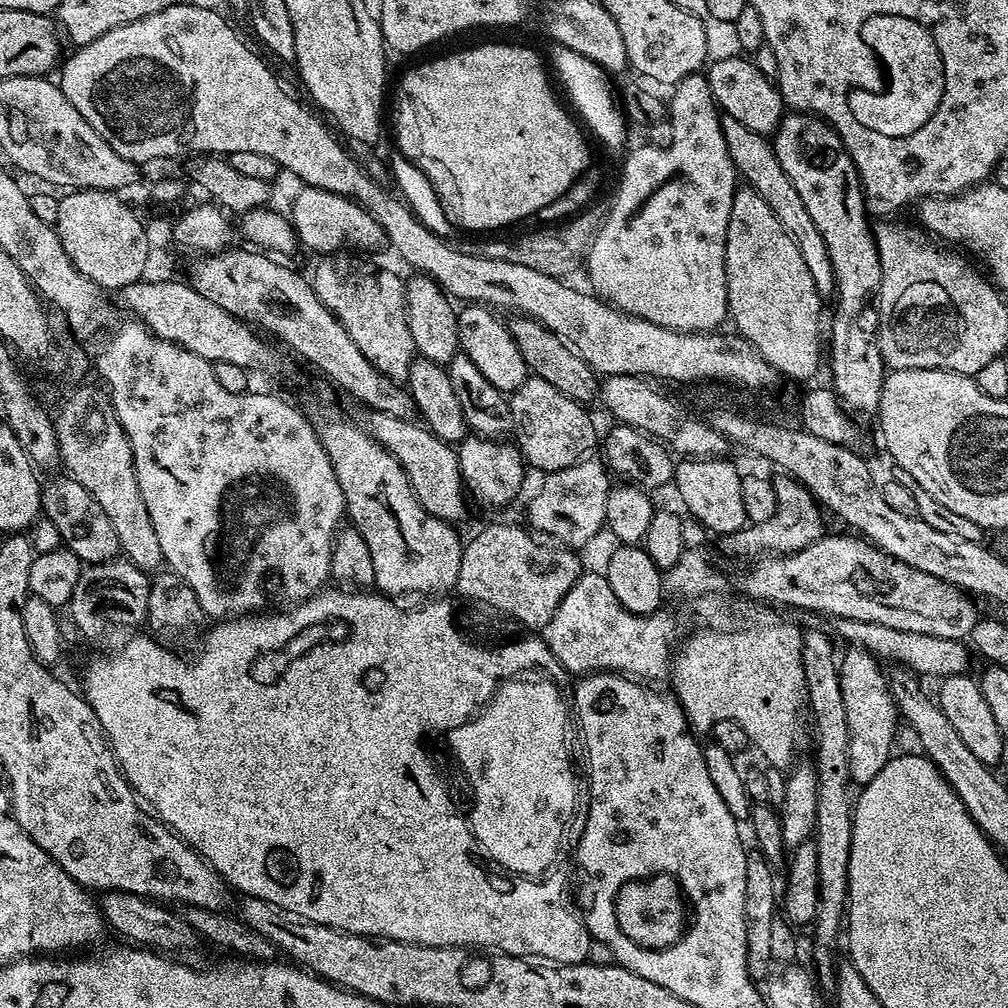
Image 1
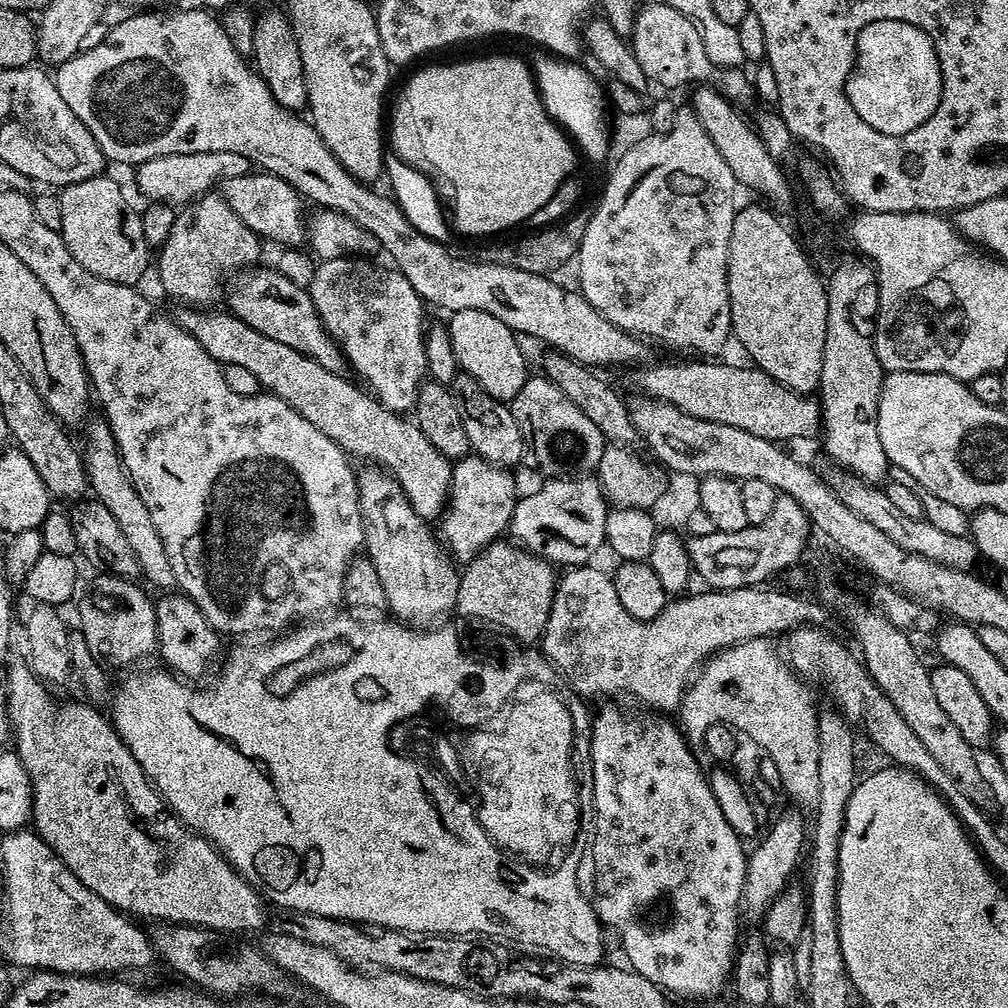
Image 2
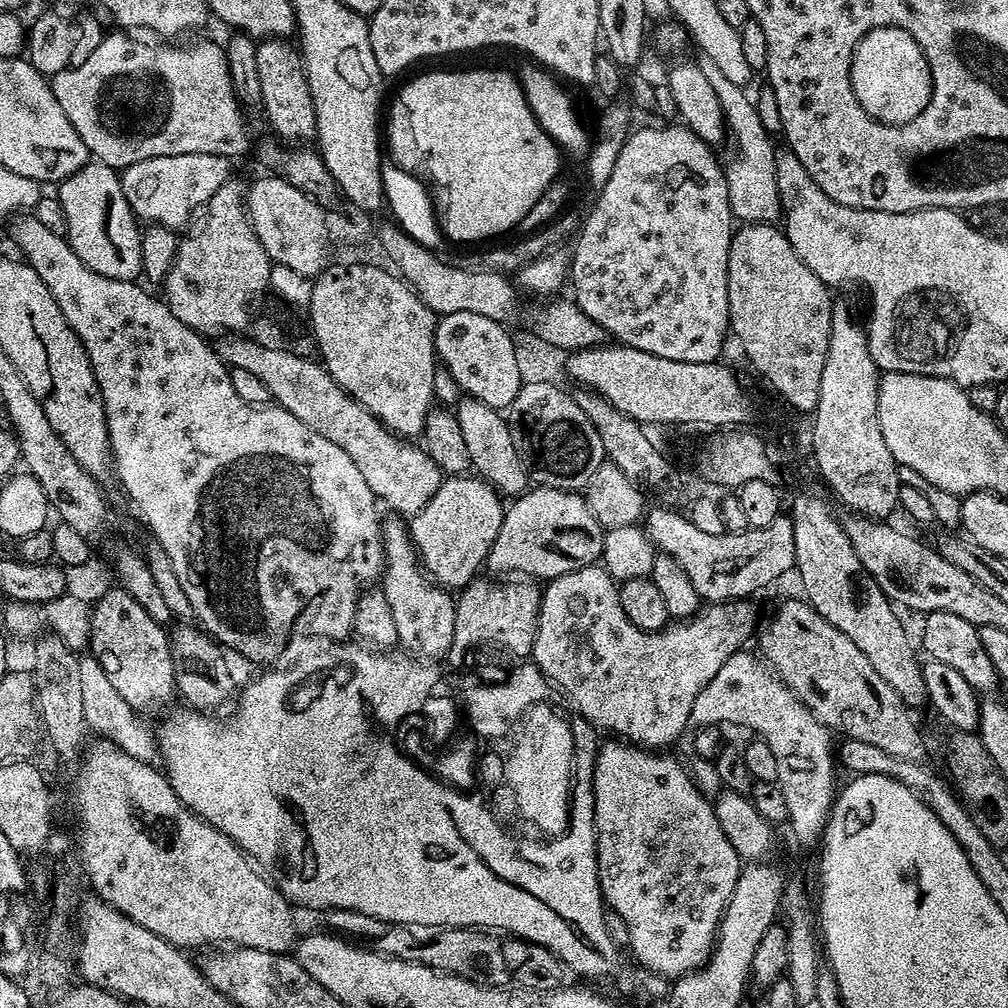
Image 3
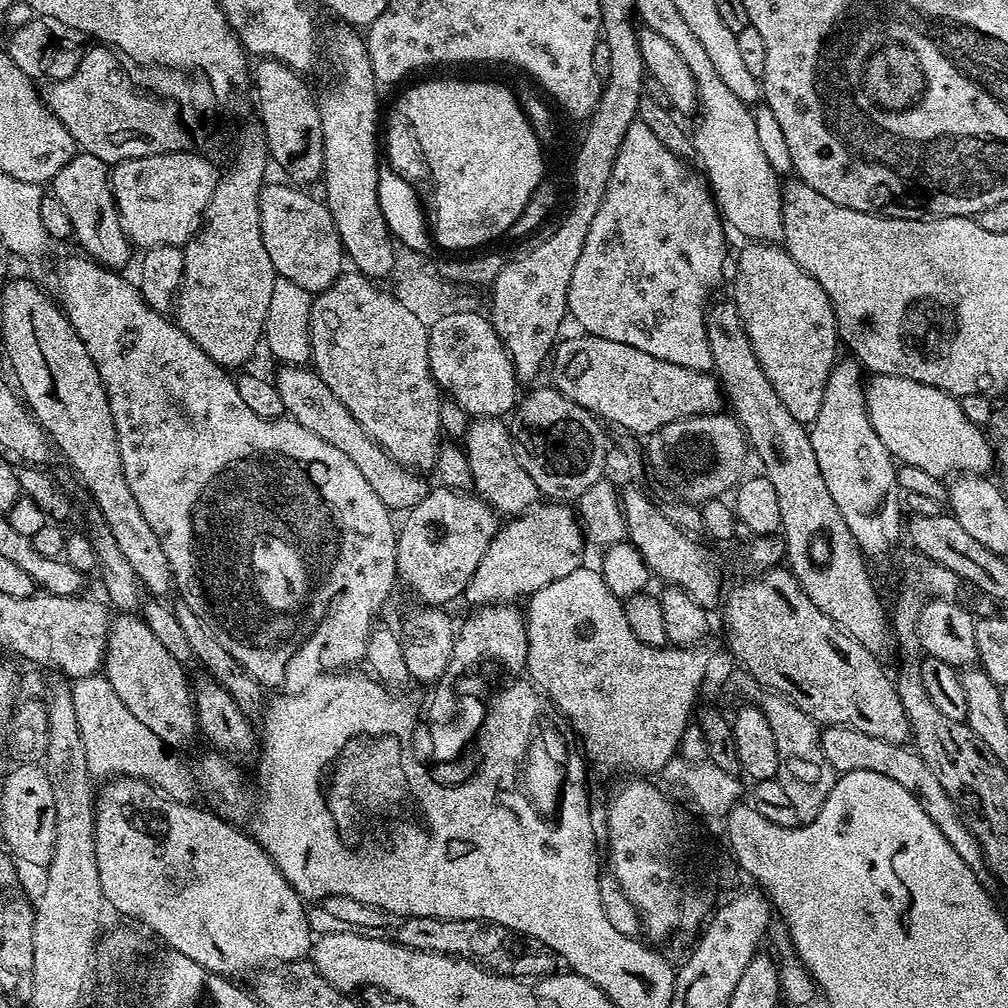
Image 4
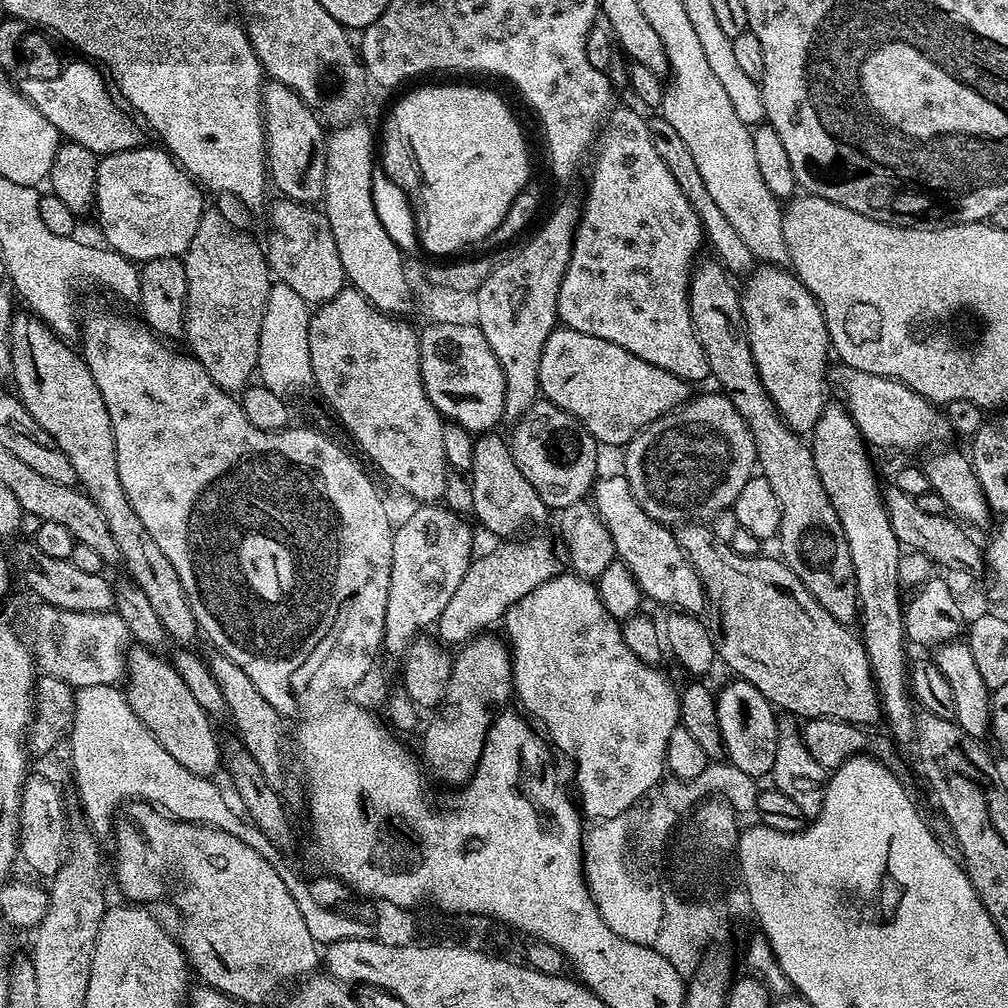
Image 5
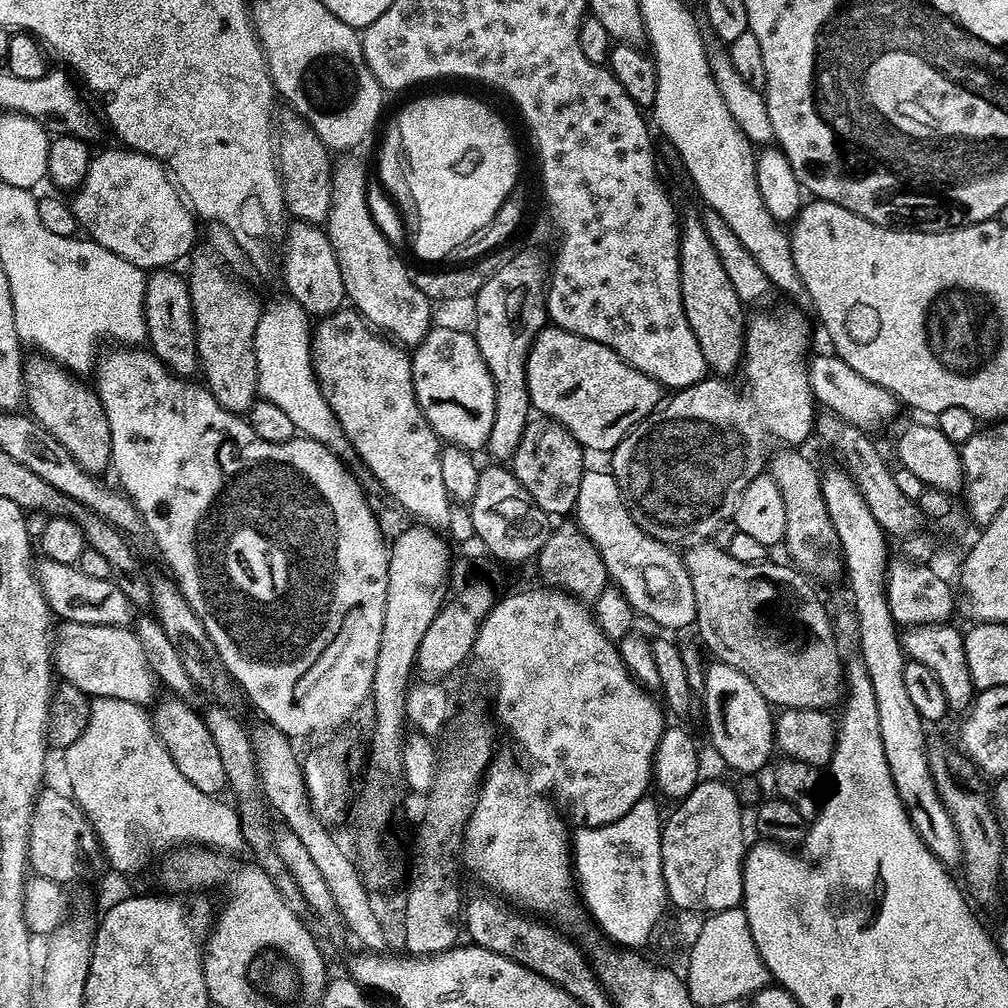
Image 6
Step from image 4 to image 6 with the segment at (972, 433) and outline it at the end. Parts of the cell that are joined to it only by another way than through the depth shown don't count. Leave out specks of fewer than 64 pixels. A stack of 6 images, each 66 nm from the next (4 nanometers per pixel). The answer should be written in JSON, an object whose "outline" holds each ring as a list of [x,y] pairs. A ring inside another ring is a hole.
{"outline":[[[829,354],[829,356],[811,357],[808,366],[808,377],[812,387],[812,395],[825,409],[831,410],[846,423],[850,423],[855,428],[862,429],[869,434],[875,433],[875,428],[883,420],[892,420],[896,416],[898,401],[882,386],[862,378],[858,370],[854,370],[841,356]]]}

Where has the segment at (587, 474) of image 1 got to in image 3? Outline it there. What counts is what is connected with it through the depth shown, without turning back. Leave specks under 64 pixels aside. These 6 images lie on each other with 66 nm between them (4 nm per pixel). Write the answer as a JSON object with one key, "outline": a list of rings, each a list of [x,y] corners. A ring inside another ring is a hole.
{"outline":[[[532,486],[505,507],[502,530],[498,530],[498,536],[488,551],[486,566],[494,574],[508,572],[504,574],[519,574],[538,580],[560,577],[576,569],[587,568],[601,557],[605,531],[598,518],[594,518],[587,500],[579,491]]]}

